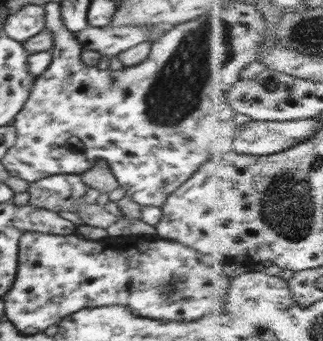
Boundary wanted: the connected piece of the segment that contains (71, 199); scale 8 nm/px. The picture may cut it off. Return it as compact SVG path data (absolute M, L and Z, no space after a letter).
M58 174L30 183L27 194L30 205L59 212L82 203L86 189L88 186L80 180L80 175Z

